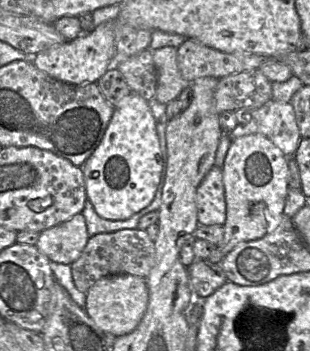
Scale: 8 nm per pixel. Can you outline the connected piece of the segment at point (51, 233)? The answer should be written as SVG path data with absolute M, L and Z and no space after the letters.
M81 212L40 232L36 247L50 261L71 265L81 256L89 239L86 219Z

